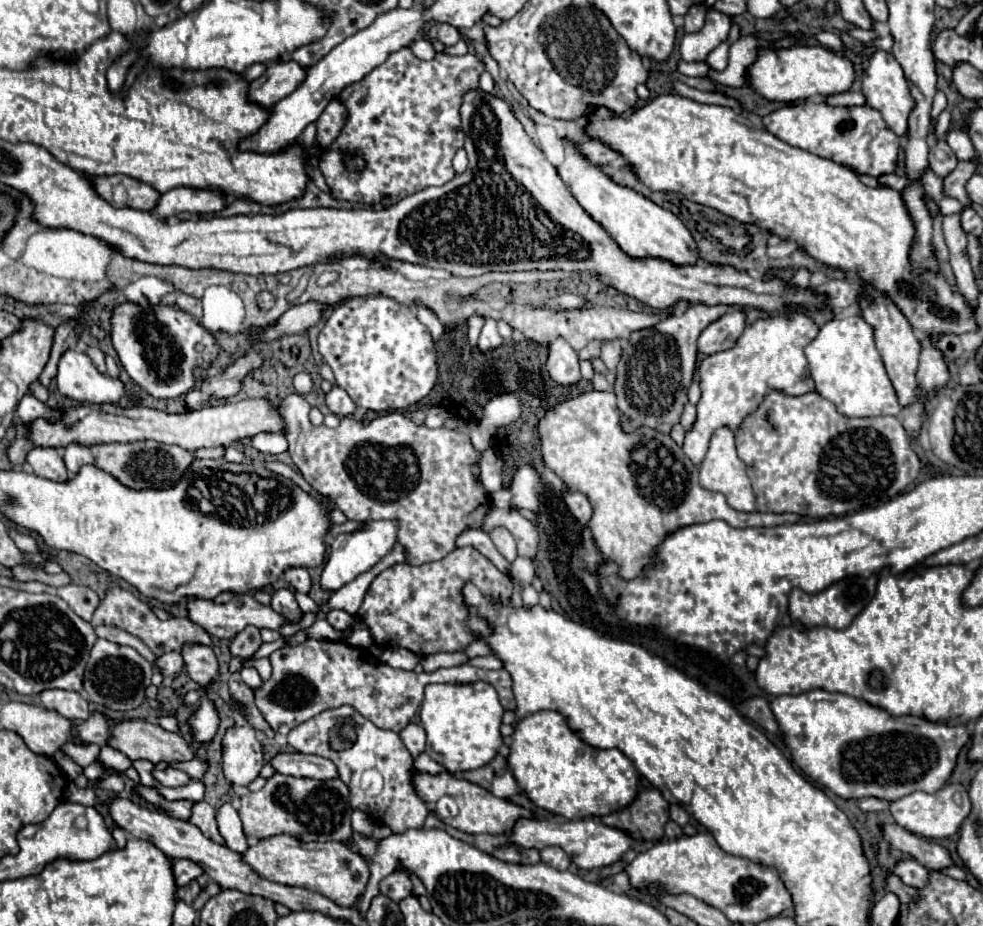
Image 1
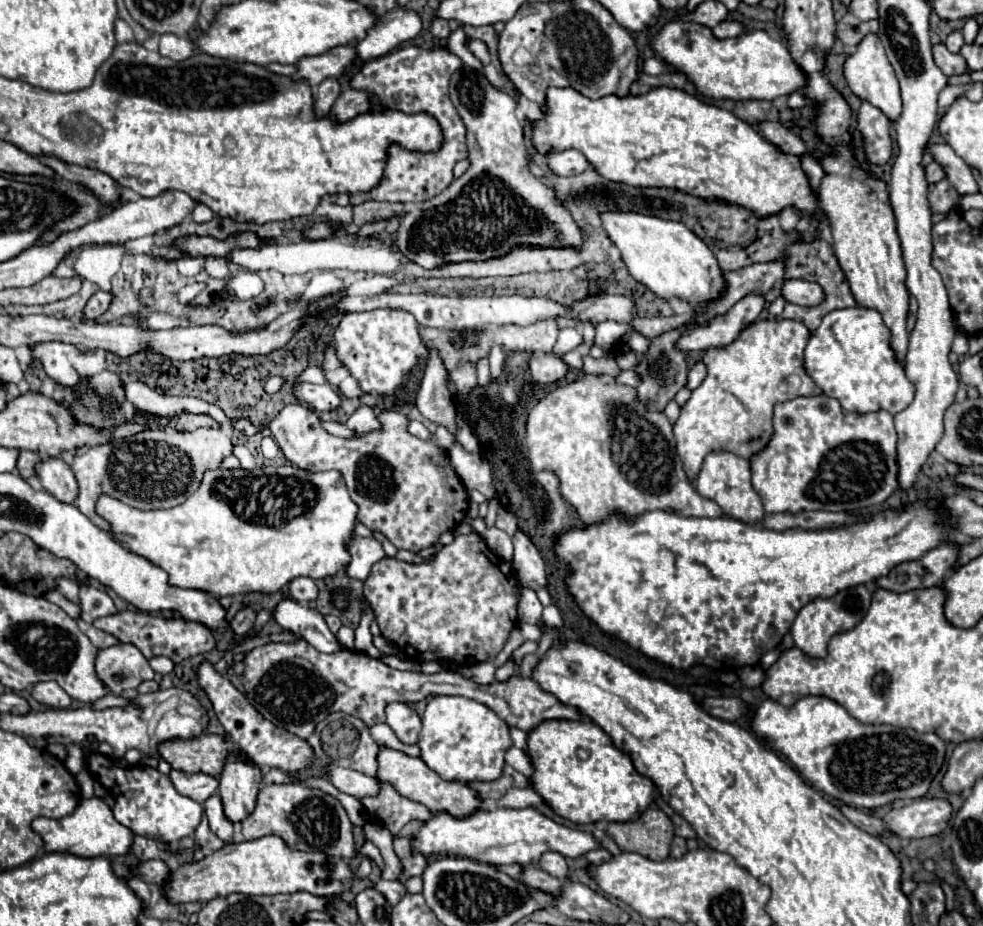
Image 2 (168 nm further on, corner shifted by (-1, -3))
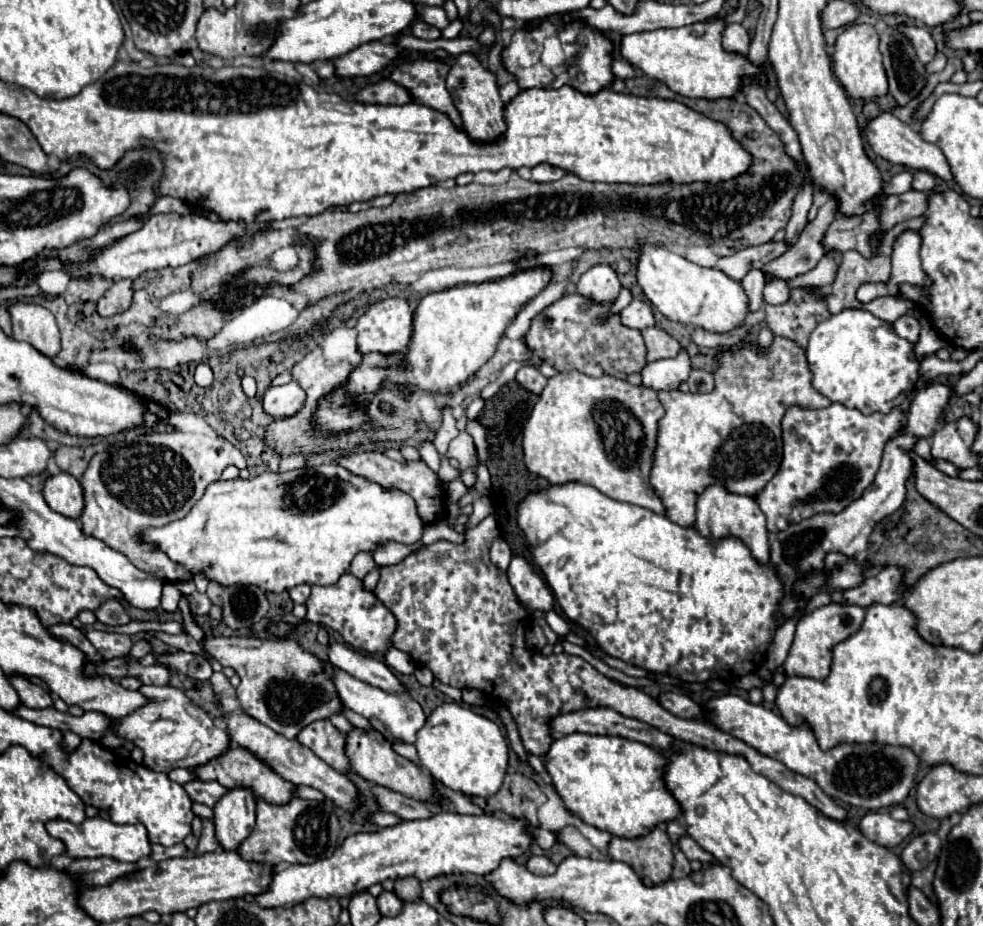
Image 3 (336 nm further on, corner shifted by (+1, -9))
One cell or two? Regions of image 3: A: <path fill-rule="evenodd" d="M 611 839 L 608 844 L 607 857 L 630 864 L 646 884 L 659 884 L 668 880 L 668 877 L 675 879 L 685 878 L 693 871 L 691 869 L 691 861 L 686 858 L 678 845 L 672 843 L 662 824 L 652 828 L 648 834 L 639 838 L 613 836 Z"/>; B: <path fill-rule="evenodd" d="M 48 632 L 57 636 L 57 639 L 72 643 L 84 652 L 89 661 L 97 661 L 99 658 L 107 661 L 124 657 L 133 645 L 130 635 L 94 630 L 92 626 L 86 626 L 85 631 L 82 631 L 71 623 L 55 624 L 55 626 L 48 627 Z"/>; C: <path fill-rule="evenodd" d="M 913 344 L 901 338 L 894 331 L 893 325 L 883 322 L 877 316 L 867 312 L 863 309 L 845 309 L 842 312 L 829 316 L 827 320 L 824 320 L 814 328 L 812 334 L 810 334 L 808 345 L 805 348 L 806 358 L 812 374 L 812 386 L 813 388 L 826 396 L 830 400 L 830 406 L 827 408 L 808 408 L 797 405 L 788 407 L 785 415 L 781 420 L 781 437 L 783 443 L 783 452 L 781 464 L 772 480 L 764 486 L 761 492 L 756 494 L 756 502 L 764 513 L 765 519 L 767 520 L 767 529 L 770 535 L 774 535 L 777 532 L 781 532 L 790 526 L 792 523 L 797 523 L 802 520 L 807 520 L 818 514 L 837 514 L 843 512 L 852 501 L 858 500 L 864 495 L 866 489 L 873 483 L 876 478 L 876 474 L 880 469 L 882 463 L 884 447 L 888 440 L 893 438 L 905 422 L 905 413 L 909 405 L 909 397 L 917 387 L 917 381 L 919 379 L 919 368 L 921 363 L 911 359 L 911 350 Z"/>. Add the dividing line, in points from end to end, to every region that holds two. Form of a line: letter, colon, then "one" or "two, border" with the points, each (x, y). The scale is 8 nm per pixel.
A: two, border (675, 845), (672, 848), (671, 876)
B: two, border (85, 631), (84, 634), (100, 657)
C: two, border (908, 399), (887, 413), (874, 411), (868, 414), (842, 403), (831, 403)

